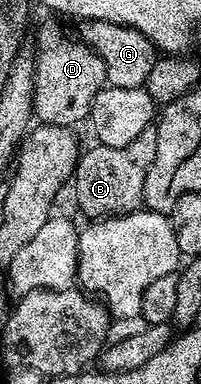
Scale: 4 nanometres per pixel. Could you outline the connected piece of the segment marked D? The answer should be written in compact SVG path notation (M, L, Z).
M50 38L36 64L32 110L42 124L72 128L89 119L96 95L108 84L106 66L102 58L82 39L64 40L59 44Z

